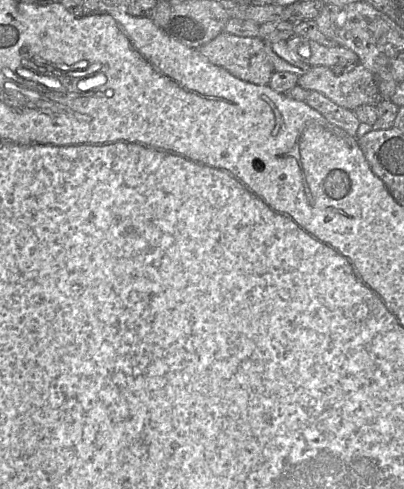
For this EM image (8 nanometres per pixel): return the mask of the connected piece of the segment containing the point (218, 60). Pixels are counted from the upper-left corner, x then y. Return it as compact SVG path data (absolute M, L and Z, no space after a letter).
M222 32L198 50L212 64L257 85L268 85L275 71L266 52L266 43L259 37Z

